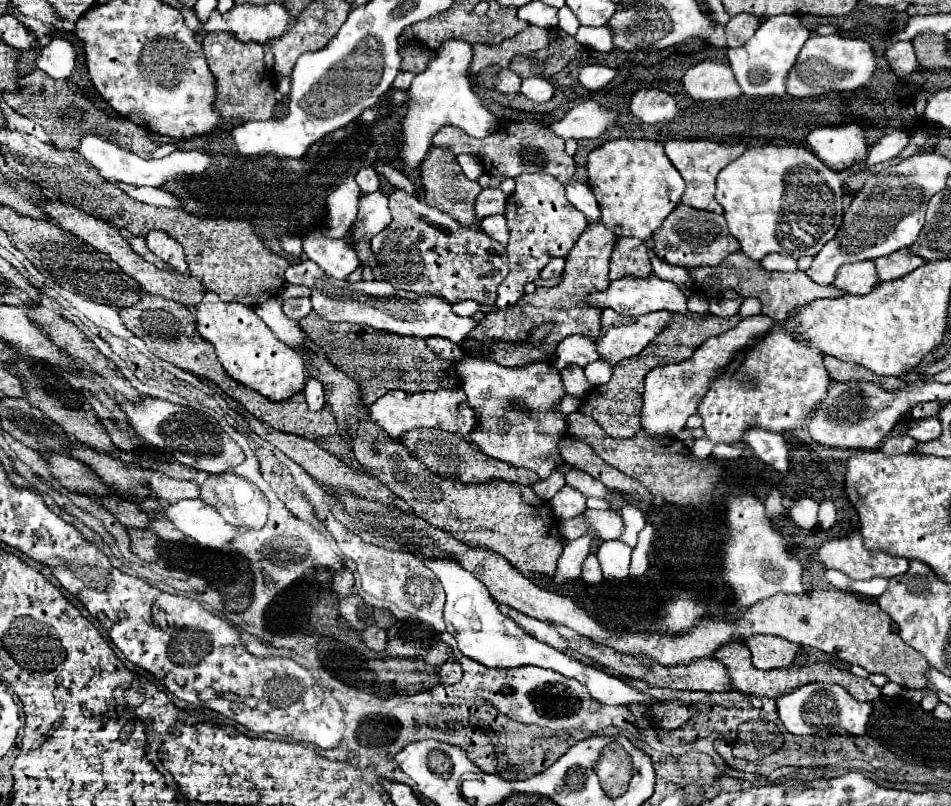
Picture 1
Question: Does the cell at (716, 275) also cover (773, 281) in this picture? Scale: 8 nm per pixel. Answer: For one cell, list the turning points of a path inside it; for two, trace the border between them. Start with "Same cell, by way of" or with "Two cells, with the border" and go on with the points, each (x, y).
Same cell, by way of (745, 274)

